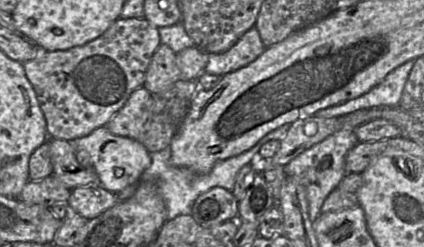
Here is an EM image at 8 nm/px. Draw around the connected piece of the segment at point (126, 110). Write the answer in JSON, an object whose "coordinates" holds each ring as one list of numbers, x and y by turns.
{"coordinates":[[143,86,134,90,125,104,106,124,117,136,137,140,143,132,152,105,152,95]]}

